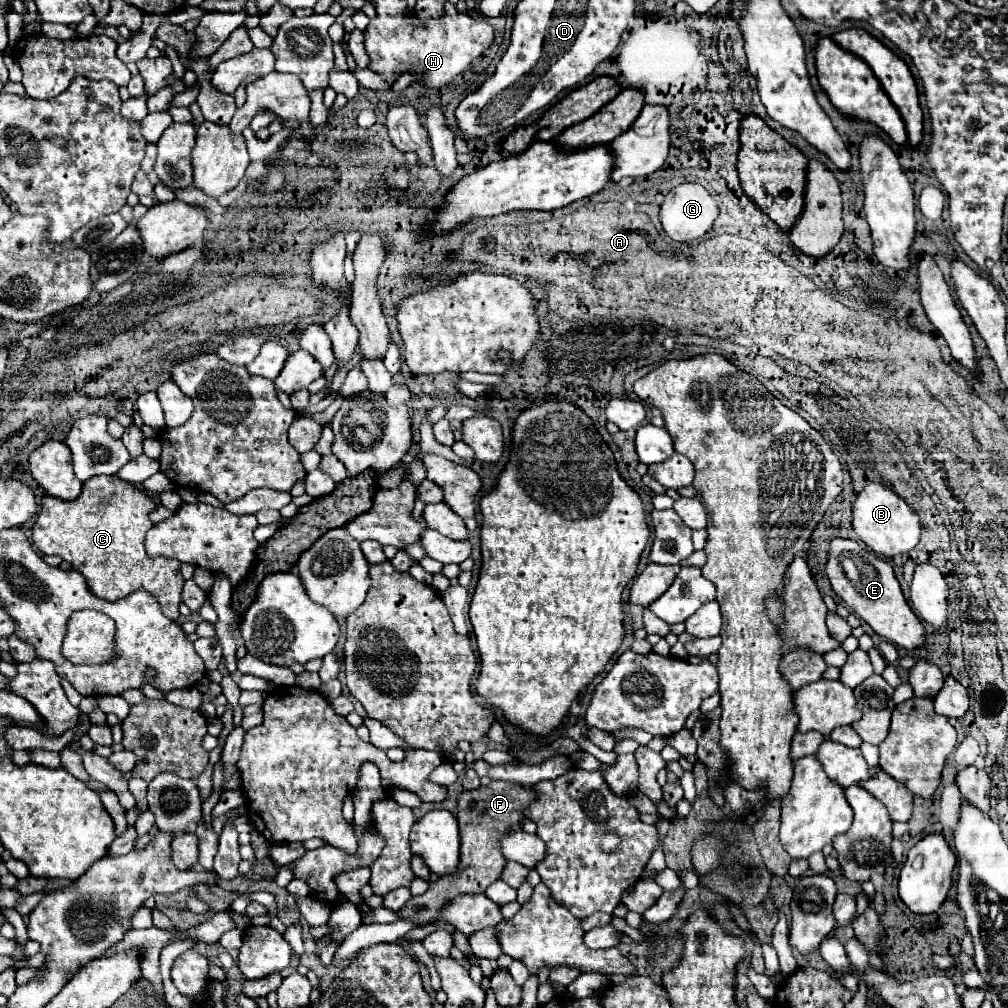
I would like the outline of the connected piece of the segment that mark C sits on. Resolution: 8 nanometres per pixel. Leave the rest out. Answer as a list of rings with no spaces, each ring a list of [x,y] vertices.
[[[94,476],[84,484],[82,494],[76,500],[60,500],[48,494],[42,496],[40,512],[32,526],[32,542],[42,554],[60,556],[62,560],[70,562],[76,572],[82,572],[90,592],[94,592],[98,598],[114,602],[142,588],[158,600],[162,614],[166,614],[170,620],[178,620],[180,616],[178,604],[182,602],[180,594],[184,586],[180,564],[170,558],[150,558],[146,556],[146,550],[144,550],[146,532],[152,528],[148,514],[154,508],[156,508],[156,502],[146,490],[138,490],[138,486],[128,484],[118,476]]]

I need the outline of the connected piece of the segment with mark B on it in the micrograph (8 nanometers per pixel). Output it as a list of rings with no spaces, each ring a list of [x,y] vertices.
[[[868,484],[852,506],[852,528],[856,536],[874,550],[880,558],[894,558],[910,552],[920,540],[920,518],[910,510],[910,506],[882,484]]]

